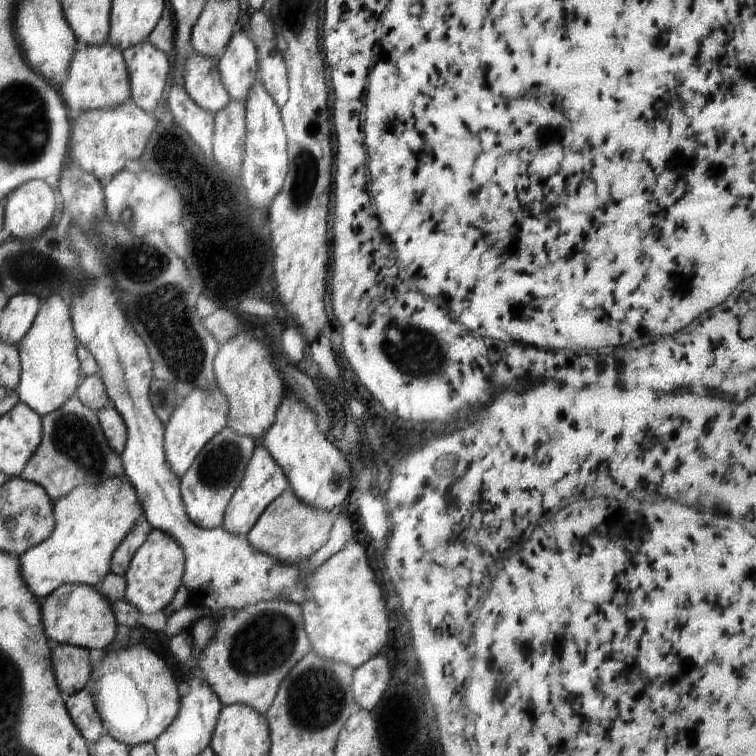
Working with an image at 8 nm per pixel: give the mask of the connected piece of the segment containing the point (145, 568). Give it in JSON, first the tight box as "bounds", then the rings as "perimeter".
{"bounds":[124,529,185,614],"perimeter":[[[152,529],[142,546],[134,553],[125,574],[126,588],[124,600],[130,602],[139,614],[156,614],[163,611],[180,588],[185,571],[183,548],[169,534]]]}

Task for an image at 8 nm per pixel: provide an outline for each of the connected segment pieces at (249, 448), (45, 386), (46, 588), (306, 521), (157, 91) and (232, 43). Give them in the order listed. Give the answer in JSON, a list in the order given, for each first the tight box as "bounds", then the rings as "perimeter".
[{"bounds":[181,426,256,529],"perimeter":[[[226,426],[200,450],[190,468],[181,476],[183,505],[188,518],[195,525],[203,529],[223,526],[225,508],[242,480],[255,446],[256,441],[252,437],[239,435],[234,429]]]},{"bounds":[16,296,82,417],"perimeter":[[[60,296],[42,302],[25,338],[18,344],[21,359],[20,384],[16,388],[19,398],[41,417],[60,408],[77,392],[82,381],[81,362],[77,355],[81,342],[76,338],[69,306]]]},{"bounds":[21,477,143,600],"perimeter":[[[110,477],[105,481],[95,482],[96,485],[78,485],[66,496],[53,503],[55,516],[54,532],[40,544],[30,547],[22,556],[21,576],[29,589],[43,600],[60,585],[83,584],[99,586],[105,576],[111,572],[110,561],[115,548],[121,540],[131,531],[131,528],[143,517],[143,508],[139,504],[135,488],[124,477]]]},{"bounds":[246,488,332,565],"perimeter":[[[288,488],[264,509],[246,536],[259,553],[266,553],[271,557],[276,557],[279,561],[293,565],[307,560],[328,540],[332,525],[329,510],[304,505],[295,496],[294,491]]]},{"bounds":[123,40,170,115],"perimeter":[[[148,40],[124,50],[123,57],[130,77],[131,100],[151,115],[166,88],[170,60]]]},{"bounds":[217,32,259,101],"perimeter":[[[248,32],[234,33],[217,60],[221,81],[230,99],[247,101],[250,87],[259,70],[257,60],[256,44]]]}]

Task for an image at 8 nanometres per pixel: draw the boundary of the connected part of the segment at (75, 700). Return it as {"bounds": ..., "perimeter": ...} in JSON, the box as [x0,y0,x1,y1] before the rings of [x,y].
{"bounds":[64,688,104,751],"perimeter":[[[90,688],[79,690],[70,696],[65,696],[64,699],[72,722],[85,738],[89,750],[92,751],[104,731],[104,726],[95,707]]]}

